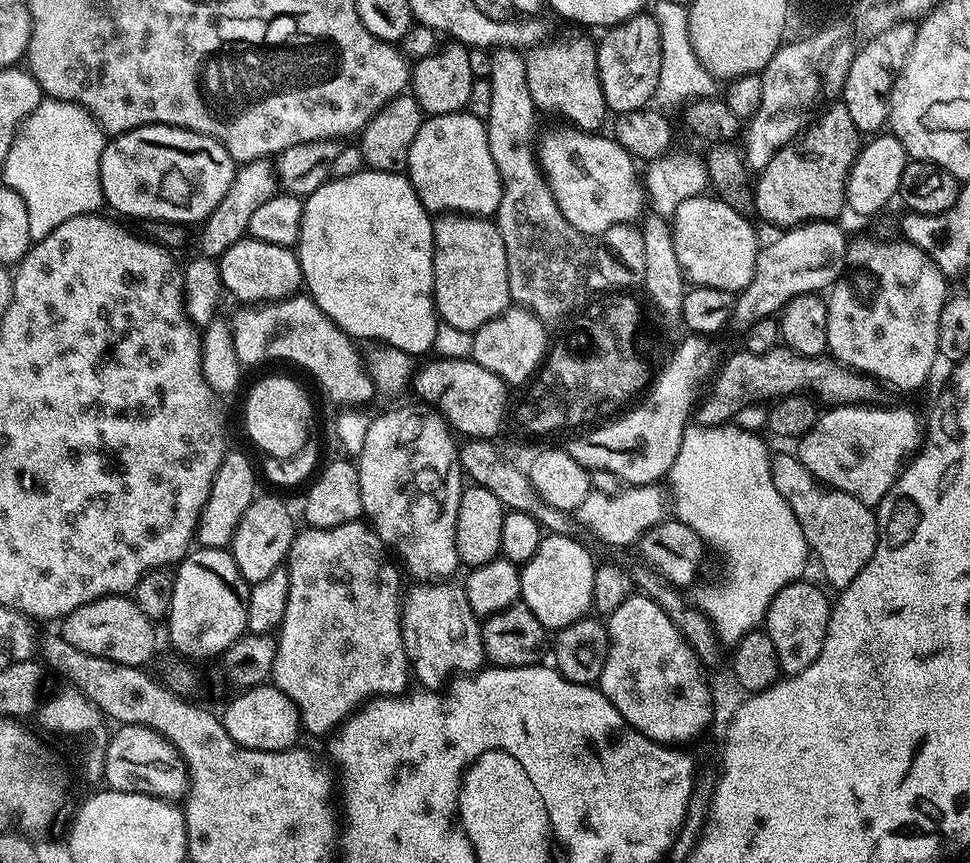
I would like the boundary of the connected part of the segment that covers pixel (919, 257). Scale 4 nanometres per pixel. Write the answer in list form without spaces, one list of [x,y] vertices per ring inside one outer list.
[[[905,238],[898,240],[855,240],[853,239],[848,246],[848,259],[846,261],[846,281],[852,288],[840,288],[836,286],[831,289],[828,301],[828,321],[826,330],[828,331],[828,352],[839,363],[861,373],[867,374],[877,381],[885,380],[888,384],[893,384],[896,388],[920,388],[928,380],[928,375],[932,372],[932,367],[938,361],[938,322],[942,318],[942,306],[950,295],[949,277],[944,275],[944,271],[932,260],[931,256],[918,245],[912,244]]]

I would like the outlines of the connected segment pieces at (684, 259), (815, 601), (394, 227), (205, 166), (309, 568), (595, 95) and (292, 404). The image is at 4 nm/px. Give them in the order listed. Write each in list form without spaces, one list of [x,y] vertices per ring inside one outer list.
[[[688,194],[684,200],[675,205],[671,217],[674,250],[678,254],[678,262],[682,266],[685,277],[693,285],[702,288],[717,288],[733,294],[739,294],[746,286],[750,286],[750,278],[754,278],[756,255],[762,247],[761,241],[756,241],[756,228],[748,221],[745,213],[734,210],[726,202],[722,202],[712,194]]]
[[[808,578],[795,580],[792,584],[782,586],[764,615],[763,627],[766,629],[770,642],[774,642],[774,650],[778,654],[781,673],[797,676],[822,650],[822,642],[828,633],[828,619],[832,613],[830,596]]]
[[[361,170],[349,177],[329,178],[324,184],[318,186],[304,200],[304,213],[302,214],[302,230],[298,255],[300,257],[300,274],[303,287],[312,301],[327,314],[331,320],[342,329],[347,336],[360,340],[380,340],[381,345],[396,348],[399,352],[406,352],[413,358],[419,358],[423,352],[431,353],[436,342],[438,327],[438,313],[436,301],[432,295],[432,221],[433,217],[422,206],[418,194],[414,190],[412,181],[407,175],[398,172],[373,172]]]
[[[147,124],[113,135],[105,143],[100,163],[100,181],[105,205],[109,209],[112,207],[113,213],[121,212],[116,213],[121,217],[133,216],[141,222],[169,220],[172,223],[195,226],[207,220],[218,202],[222,202],[226,190],[230,190],[232,179],[236,177],[237,167],[237,161],[233,160],[219,140],[169,124]]]
[[[355,520],[342,526],[334,526],[333,528],[305,527],[303,530],[297,531],[294,542],[290,546],[286,561],[286,567],[290,574],[290,594],[286,598],[286,614],[282,618],[278,635],[276,636],[277,657],[274,658],[270,680],[278,690],[282,690],[282,694],[286,694],[296,703],[296,709],[300,711],[300,723],[307,735],[309,732],[312,736],[326,735],[325,737],[327,737],[329,733],[339,728],[369,698],[398,696],[409,687],[410,665],[408,655],[404,649],[404,643],[402,642],[402,630],[400,629],[400,614],[402,611],[402,588],[400,592],[401,569],[395,563],[393,563],[394,565],[390,564],[387,555],[389,556],[389,553],[386,551],[384,541],[372,531],[367,523],[360,520]]]
[[[564,36],[561,40],[549,39],[531,49],[524,56],[526,83],[530,86],[530,98],[537,109],[558,112],[565,116],[567,123],[583,132],[599,133],[604,124],[604,116],[609,115],[606,98],[598,70],[598,47],[595,39],[588,36]]]
[[[264,376],[248,392],[244,400],[244,428],[248,436],[261,448],[264,456],[274,458],[290,458],[298,454],[310,439],[308,427],[312,424],[312,400],[304,393],[304,388],[296,380],[288,376]]]

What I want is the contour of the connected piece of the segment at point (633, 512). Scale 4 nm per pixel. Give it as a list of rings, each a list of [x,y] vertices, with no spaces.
[[[656,484],[628,486],[612,496],[593,490],[586,498],[582,498],[582,506],[576,508],[574,519],[581,529],[585,528],[604,544],[613,544],[616,548],[624,548],[627,544],[635,545],[644,533],[665,519],[666,496],[658,489]]]

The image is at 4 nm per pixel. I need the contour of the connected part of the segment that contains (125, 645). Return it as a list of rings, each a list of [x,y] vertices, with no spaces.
[[[103,596],[86,606],[78,606],[58,624],[58,634],[82,650],[82,654],[94,654],[115,664],[125,664],[131,668],[147,665],[147,660],[156,652],[157,625],[142,610],[138,610],[135,599],[123,596]]]

